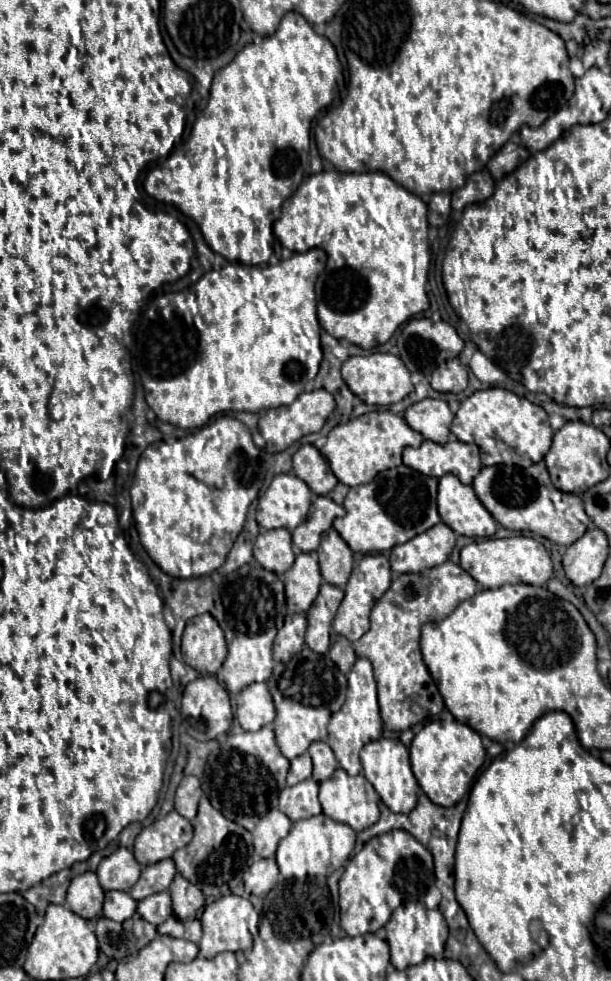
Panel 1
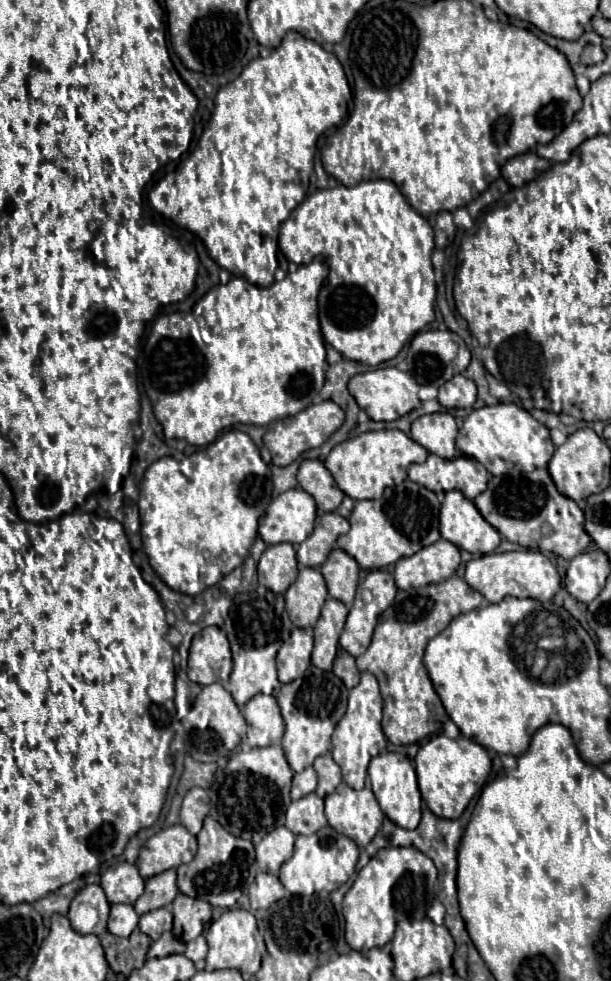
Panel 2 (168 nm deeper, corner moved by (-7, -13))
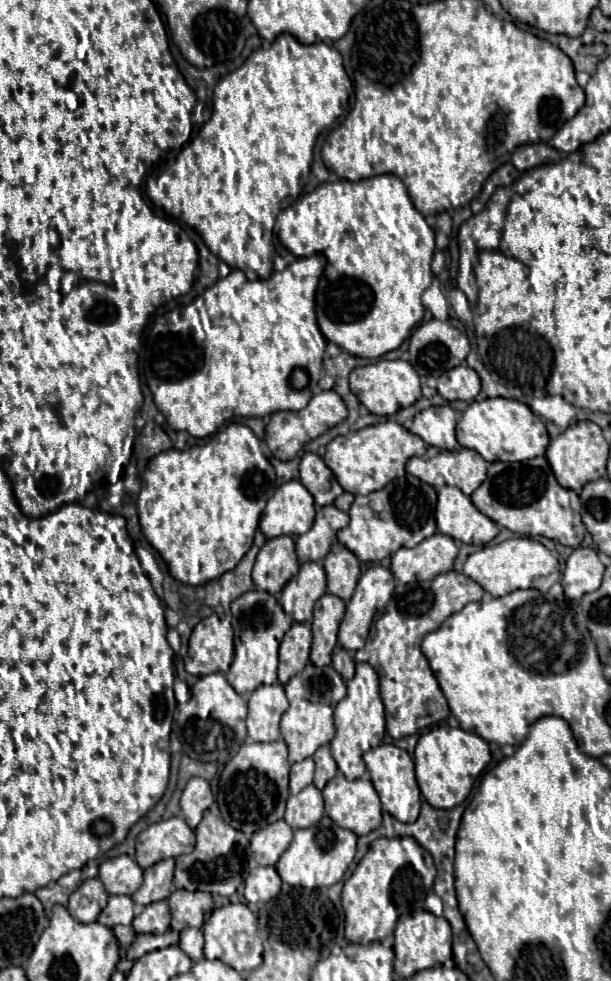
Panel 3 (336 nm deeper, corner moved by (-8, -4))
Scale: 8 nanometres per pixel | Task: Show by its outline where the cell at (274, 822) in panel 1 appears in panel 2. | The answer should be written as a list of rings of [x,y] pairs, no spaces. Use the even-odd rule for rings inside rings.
[[[274,828],[258,846],[256,846],[256,864],[264,872],[278,874],[280,866],[292,856],[296,836],[286,828]]]

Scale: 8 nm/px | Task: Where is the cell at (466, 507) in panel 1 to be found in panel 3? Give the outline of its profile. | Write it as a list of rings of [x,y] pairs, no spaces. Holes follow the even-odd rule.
[[[449,485],[439,491],[435,519],[439,533],[449,535],[461,543],[485,545],[499,533],[495,521],[483,515],[457,487]]]

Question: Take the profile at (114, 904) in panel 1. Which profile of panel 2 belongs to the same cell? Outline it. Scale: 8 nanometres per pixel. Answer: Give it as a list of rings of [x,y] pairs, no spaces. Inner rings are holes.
[[[114,904],[110,910],[108,932],[114,936],[130,936],[138,926],[138,914],[132,904]]]

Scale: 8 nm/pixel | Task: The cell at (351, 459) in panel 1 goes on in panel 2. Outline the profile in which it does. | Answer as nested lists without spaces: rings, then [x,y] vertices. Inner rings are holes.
[[[376,430],[364,432],[352,440],[344,440],[332,448],[324,460],[328,472],[334,476],[338,488],[352,500],[374,500],[380,498],[384,488],[400,484],[406,478],[410,464],[422,464],[428,458],[428,450],[414,442],[400,430]]]

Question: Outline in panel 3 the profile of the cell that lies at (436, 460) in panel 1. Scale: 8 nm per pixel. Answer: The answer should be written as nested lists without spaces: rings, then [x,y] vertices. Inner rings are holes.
[[[455,449],[441,451],[427,459],[411,457],[407,461],[407,473],[433,487],[439,487],[439,481],[443,481],[445,485],[455,485],[465,495],[471,495],[487,477],[487,463],[477,451]]]

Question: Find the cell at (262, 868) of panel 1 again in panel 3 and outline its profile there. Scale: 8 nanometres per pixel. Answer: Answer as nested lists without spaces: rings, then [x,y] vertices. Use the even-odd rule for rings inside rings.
[[[255,867],[245,879],[245,899],[249,903],[269,901],[281,891],[281,877],[275,867]]]

